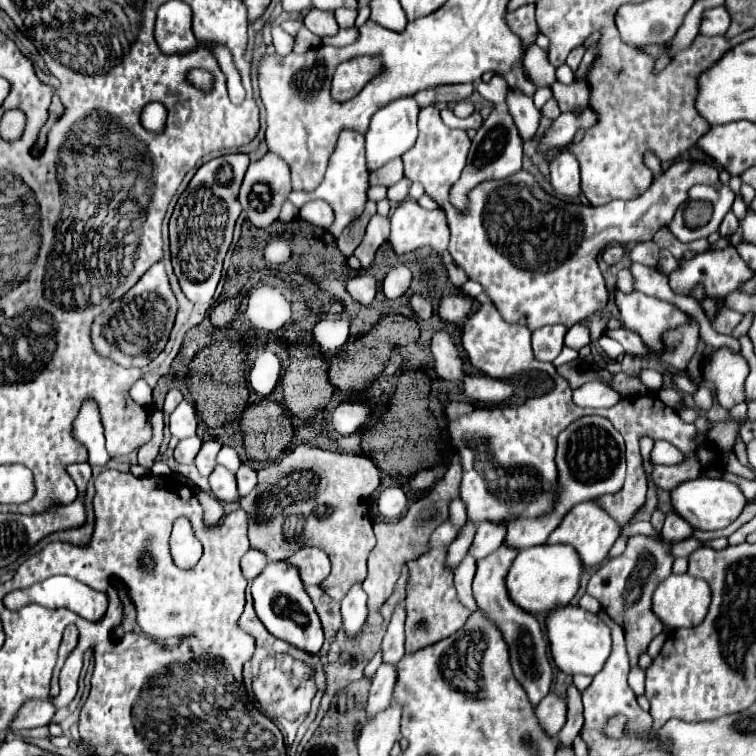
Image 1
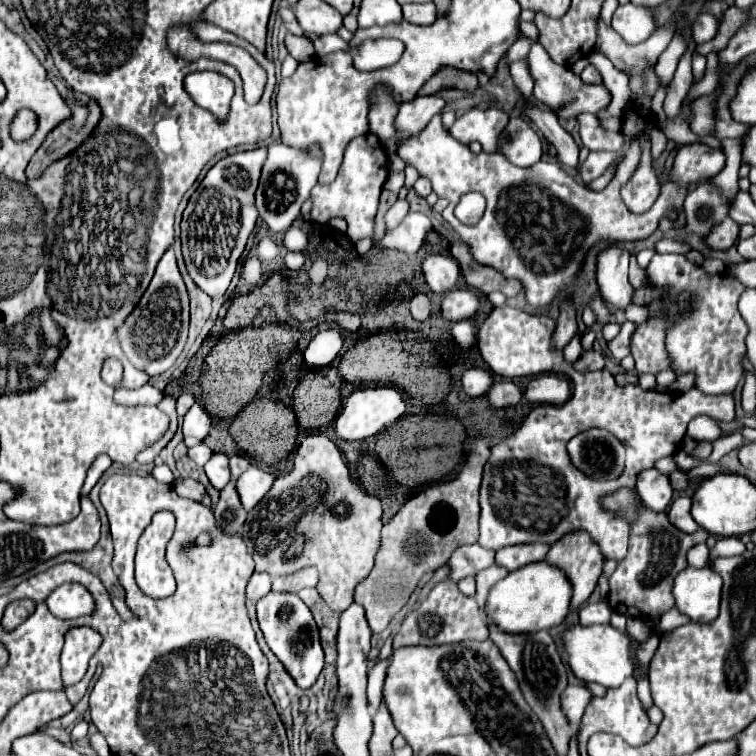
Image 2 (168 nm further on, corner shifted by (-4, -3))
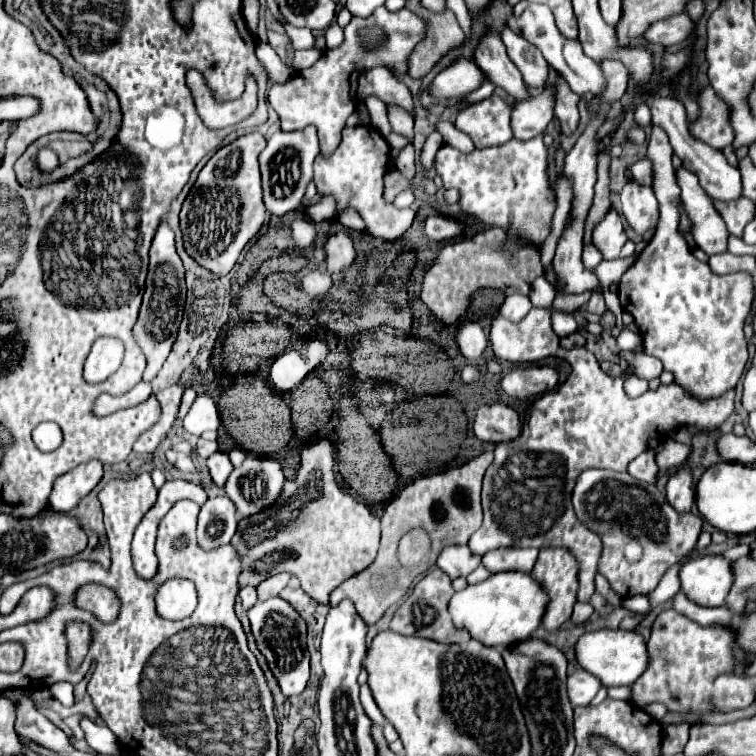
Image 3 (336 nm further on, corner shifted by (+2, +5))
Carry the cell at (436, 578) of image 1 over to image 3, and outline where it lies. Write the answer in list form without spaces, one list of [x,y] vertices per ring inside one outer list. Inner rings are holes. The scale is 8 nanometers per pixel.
[[[433,568],[429,574],[425,574],[417,582],[411,596],[399,606],[399,610],[395,612],[395,616],[391,620],[391,630],[405,634],[405,636],[421,636],[421,638],[437,640],[443,644],[469,642],[469,634],[465,634],[465,630],[457,630],[449,618],[447,604],[449,604],[449,598],[453,594],[455,594],[455,590],[451,586],[451,578],[445,572],[441,572],[439,568]]]

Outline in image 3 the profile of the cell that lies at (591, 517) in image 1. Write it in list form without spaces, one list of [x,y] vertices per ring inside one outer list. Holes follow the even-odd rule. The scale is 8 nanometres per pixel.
[[[547,548],[547,550],[541,550],[539,552],[539,558],[535,562],[535,568],[531,572],[533,580],[543,586],[543,590],[547,592],[549,596],[549,602],[547,602],[547,608],[545,608],[545,614],[541,618],[541,626],[547,630],[547,632],[557,632],[569,618],[571,618],[571,612],[573,612],[573,606],[577,602],[575,594],[577,594],[577,562],[575,558],[563,550],[563,548]]]

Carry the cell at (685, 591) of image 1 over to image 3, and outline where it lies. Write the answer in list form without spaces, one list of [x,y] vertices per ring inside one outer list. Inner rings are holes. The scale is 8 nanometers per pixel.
[[[705,554],[683,564],[681,590],[701,606],[723,606],[733,586],[733,566],[721,554]]]

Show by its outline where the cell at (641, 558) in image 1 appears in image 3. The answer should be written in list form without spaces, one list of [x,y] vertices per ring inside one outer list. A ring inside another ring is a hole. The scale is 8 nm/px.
[[[599,468],[583,470],[583,474],[577,478],[577,484],[573,490],[573,508],[575,508],[577,518],[591,532],[595,532],[601,538],[603,552],[599,558],[599,574],[603,574],[611,582],[611,588],[623,598],[653,592],[657,588],[659,580],[663,578],[663,574],[673,564],[677,564],[679,560],[683,560],[689,554],[689,550],[693,548],[693,544],[689,540],[695,540],[699,536],[699,524],[697,524],[697,532],[693,532],[689,536],[689,530],[691,528],[695,530],[695,526],[689,524],[689,512],[687,514],[675,512],[675,508],[667,502],[667,498],[659,492],[659,488],[655,484],[635,480],[627,472],[613,472],[613,470],[599,470]],[[627,544],[639,544],[641,556],[635,562],[625,558]]]

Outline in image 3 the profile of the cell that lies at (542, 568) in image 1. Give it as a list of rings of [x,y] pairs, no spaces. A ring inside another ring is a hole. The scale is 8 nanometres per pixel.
[[[499,572],[491,574],[487,580],[467,586],[461,592],[455,592],[449,600],[449,612],[453,616],[453,624],[471,634],[471,638],[479,640],[485,646],[513,646],[517,642],[527,640],[541,622],[541,614],[545,612],[545,594],[541,594],[541,586],[537,586],[531,574],[521,572]]]

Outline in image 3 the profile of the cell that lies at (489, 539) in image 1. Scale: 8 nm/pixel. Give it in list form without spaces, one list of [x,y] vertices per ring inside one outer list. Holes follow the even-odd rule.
[[[447,546],[437,558],[437,566],[449,576],[459,578],[471,574],[481,564],[481,556],[473,554],[467,546]]]

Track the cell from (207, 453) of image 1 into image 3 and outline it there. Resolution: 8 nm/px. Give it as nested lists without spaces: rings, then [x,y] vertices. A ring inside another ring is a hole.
[[[215,452],[209,460],[207,460],[207,466],[211,470],[211,478],[217,486],[225,486],[231,470],[233,470],[233,464],[229,462],[229,456],[225,452]]]

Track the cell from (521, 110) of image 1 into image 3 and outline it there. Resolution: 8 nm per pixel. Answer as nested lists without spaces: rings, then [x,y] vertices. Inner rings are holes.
[[[509,26],[501,30],[501,38],[503,38],[503,44],[507,46],[509,58],[523,74],[525,84],[533,88],[543,88],[549,76],[549,64],[545,62],[543,54],[531,42],[521,38],[521,34],[513,32]]]

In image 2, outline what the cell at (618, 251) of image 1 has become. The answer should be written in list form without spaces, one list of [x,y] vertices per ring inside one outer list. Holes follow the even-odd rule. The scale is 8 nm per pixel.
[[[662,239],[655,243],[655,249],[659,253],[687,254],[692,250],[691,245],[686,241],[676,239]]]

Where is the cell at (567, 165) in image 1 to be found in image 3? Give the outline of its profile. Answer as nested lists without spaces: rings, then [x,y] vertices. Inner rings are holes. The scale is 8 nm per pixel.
[[[489,30],[485,36],[481,36],[473,58],[481,66],[481,70],[485,70],[487,78],[493,80],[499,88],[503,88],[515,100],[529,100],[521,72],[509,60],[505,44],[501,42],[497,30]]]

